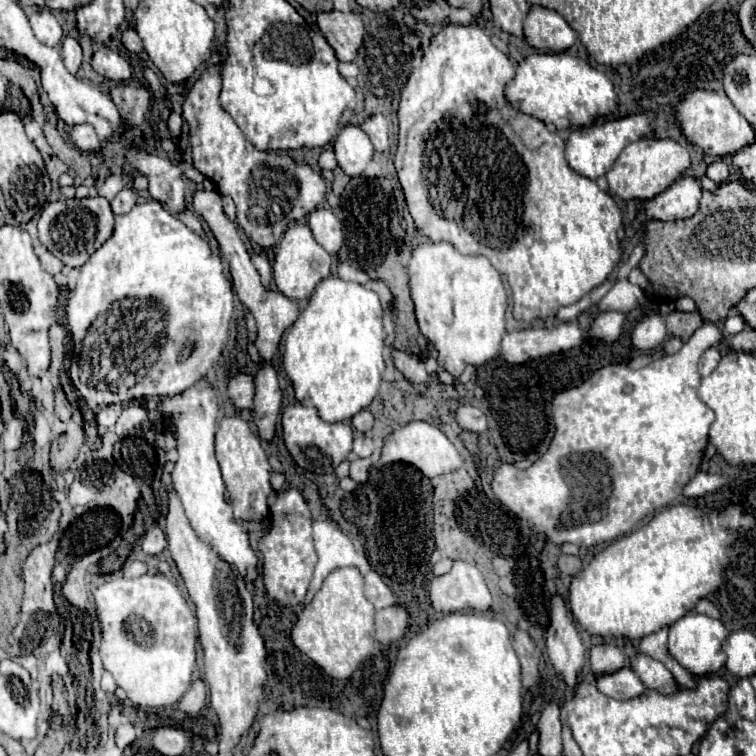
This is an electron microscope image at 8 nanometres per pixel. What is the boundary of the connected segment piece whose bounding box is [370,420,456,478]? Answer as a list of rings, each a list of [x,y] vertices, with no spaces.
[[[414,420],[410,424],[406,424],[404,428],[400,430],[394,430],[388,438],[384,438],[382,442],[382,454],[378,458],[378,462],[372,464],[370,472],[382,468],[384,464],[394,464],[394,462],[406,462],[406,464],[412,464],[416,466],[424,476],[428,478],[436,478],[436,476],[442,476],[442,474],[448,474],[454,470],[454,454],[456,450],[452,448],[450,440],[444,436],[444,432],[428,422],[422,422],[422,420]]]

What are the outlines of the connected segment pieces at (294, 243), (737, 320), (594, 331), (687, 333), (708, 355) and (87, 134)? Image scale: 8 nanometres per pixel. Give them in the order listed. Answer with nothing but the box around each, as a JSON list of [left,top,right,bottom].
[[272,226,332,300],[724,308,746,334],[588,312,624,342],[666,310,704,342],[700,348,720,376],[70,124,102,152]]

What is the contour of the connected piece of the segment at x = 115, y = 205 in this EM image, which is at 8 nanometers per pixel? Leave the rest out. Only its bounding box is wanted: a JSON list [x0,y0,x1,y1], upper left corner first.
[110,188,138,214]

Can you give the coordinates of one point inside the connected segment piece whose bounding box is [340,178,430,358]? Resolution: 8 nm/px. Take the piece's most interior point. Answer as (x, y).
(376, 243)

